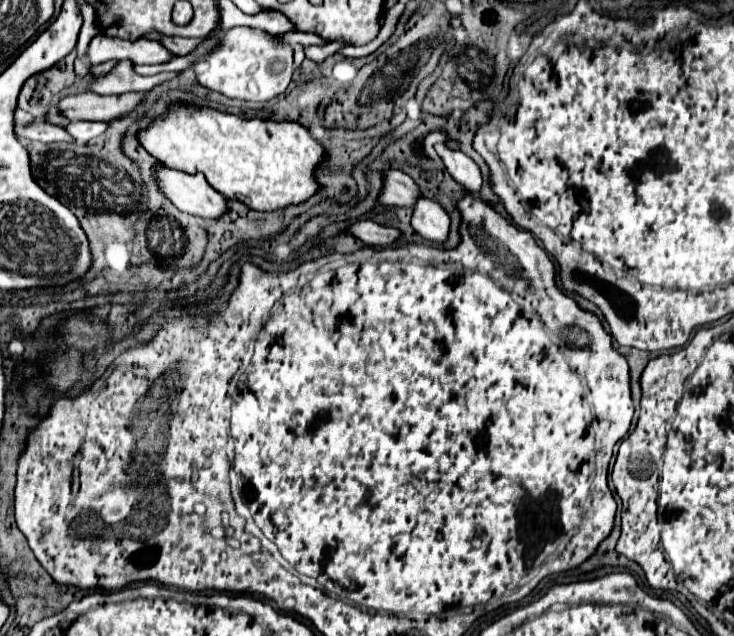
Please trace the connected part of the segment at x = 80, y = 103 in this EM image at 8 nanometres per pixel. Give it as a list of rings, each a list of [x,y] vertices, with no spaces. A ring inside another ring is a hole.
[[[125,92],[125,94],[75,94],[61,100],[61,112],[69,120],[117,120],[137,110],[137,104],[145,100],[147,92]]]

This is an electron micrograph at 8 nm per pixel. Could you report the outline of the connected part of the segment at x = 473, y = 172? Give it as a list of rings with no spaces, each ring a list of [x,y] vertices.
[[[445,144],[435,146],[437,154],[443,158],[447,172],[469,192],[479,192],[483,186],[483,176],[479,166],[463,152],[451,152]]]

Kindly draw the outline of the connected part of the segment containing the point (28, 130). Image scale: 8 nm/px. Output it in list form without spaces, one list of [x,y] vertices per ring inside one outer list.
[[[49,122],[45,124],[29,124],[25,128],[19,128],[17,126],[17,134],[19,136],[25,136],[29,140],[37,140],[37,142],[43,142],[43,144],[51,144],[51,142],[69,142],[69,144],[79,144],[75,138],[71,138],[63,128],[59,126],[53,126]]]

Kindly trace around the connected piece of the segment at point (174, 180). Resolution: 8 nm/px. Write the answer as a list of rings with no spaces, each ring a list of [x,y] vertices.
[[[161,168],[157,170],[157,178],[163,194],[181,212],[205,220],[219,220],[231,210],[227,198],[217,194],[217,190],[205,182],[203,174],[185,174],[181,170]]]

